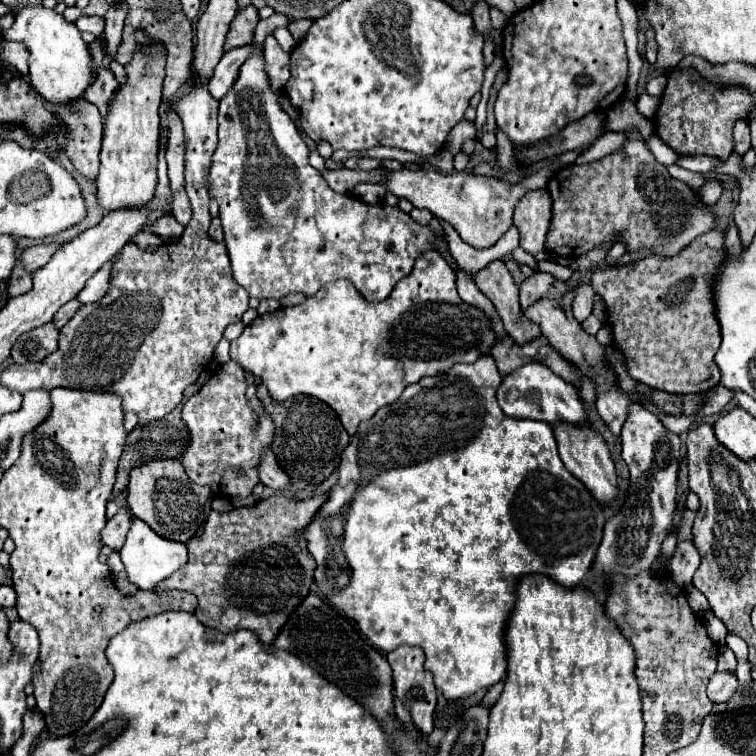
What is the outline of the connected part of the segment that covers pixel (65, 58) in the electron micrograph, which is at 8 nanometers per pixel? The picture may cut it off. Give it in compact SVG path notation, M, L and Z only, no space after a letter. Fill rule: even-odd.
M30 7L26 11L16 13L14 29L4 31L6 39L20 41L28 47L30 53L30 77L34 81L34 89L54 103L66 103L70 99L82 97L86 87L92 81L90 67L90 51L86 51L86 43L80 37L76 25L68 23L62 15L46 7ZM24 27L28 31L24 33Z

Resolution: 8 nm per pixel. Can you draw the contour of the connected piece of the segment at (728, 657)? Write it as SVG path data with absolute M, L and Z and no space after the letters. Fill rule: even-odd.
M720 653L718 655L718 671L734 671L736 669L736 657L734 653Z

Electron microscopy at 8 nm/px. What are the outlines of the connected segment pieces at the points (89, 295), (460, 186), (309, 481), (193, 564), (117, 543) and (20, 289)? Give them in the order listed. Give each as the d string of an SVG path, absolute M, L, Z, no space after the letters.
M110 263L106 267L102 267L102 271L98 271L90 283L86 283L86 287L78 293L76 299L80 299L82 303L90 303L90 301L98 301L108 287L108 273L110 273Z
M400 169L400 171L386 173L382 187L394 193L396 197L408 199L414 207L428 209L436 217L448 221L460 233L460 237L472 247L486 249L486 247L492 247L504 235L504 231L512 225L512 213L520 197L530 189L546 187L548 179L550 179L550 169L540 169L538 173L534 173L532 177L516 185L510 185L494 177L482 177L482 175L472 175L472 173L442 175L434 169L430 171Z
M258 385L256 395L274 421L272 451L284 473L292 481L306 485L318 485L328 479L338 465L342 449L350 441L350 435L342 427L336 411L330 409L324 401L310 395L296 395L286 401L274 401L264 385Z
M272 495L262 499L250 507L236 507L232 511L212 511L206 521L206 529L200 537L194 537L186 543L188 547L188 563L182 571L176 571L168 581L168 589L190 591L198 597L196 617L202 625L220 629L222 633L232 633L238 629L250 629L262 643L270 645L278 629L286 623L290 611L298 607L298 603L308 595L312 585L314 559L306 549L306 541L296 535L298 529L306 527L310 519L316 515L318 507L326 501L326 495L308 499L302 503L294 503L286 495Z
M118 511L102 529L102 541L110 547L110 549L120 549L124 539L126 539L126 531L130 529L130 519L132 515L128 511Z
M14 267L12 275L10 275L10 281L8 281L8 295L10 297L18 297L18 295L24 295L32 289L32 277L26 275L26 271L22 271L22 267Z

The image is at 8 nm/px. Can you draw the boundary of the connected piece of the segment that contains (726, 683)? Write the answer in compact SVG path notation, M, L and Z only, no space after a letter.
M714 673L708 683L708 697L714 703L724 703L732 699L738 691L738 679L734 673Z

